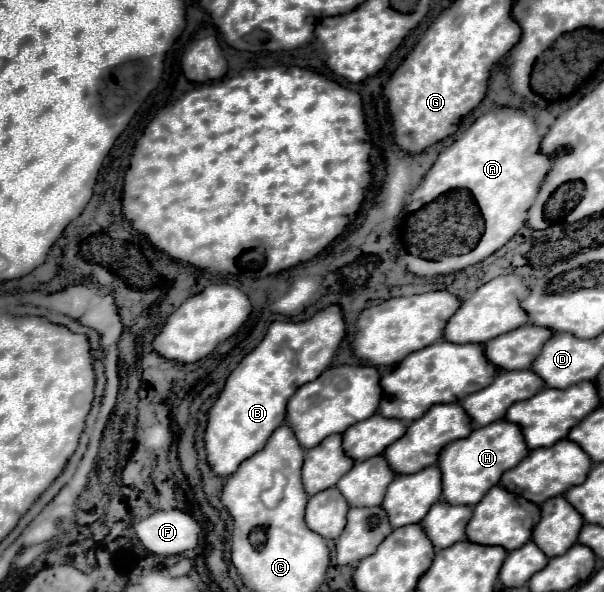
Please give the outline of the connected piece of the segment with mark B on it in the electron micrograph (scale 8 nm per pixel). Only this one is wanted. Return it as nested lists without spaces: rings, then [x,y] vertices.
[[[328,306],[316,312],[306,322],[274,322],[268,328],[264,340],[250,354],[246,354],[242,362],[230,372],[230,376],[226,378],[226,386],[222,388],[220,396],[208,410],[204,444],[206,444],[206,462],[212,474],[216,474],[218,478],[228,478],[236,474],[238,466],[266,444],[270,434],[284,422],[288,398],[302,384],[316,380],[330,366],[342,338],[344,338],[344,318],[338,306]]]

